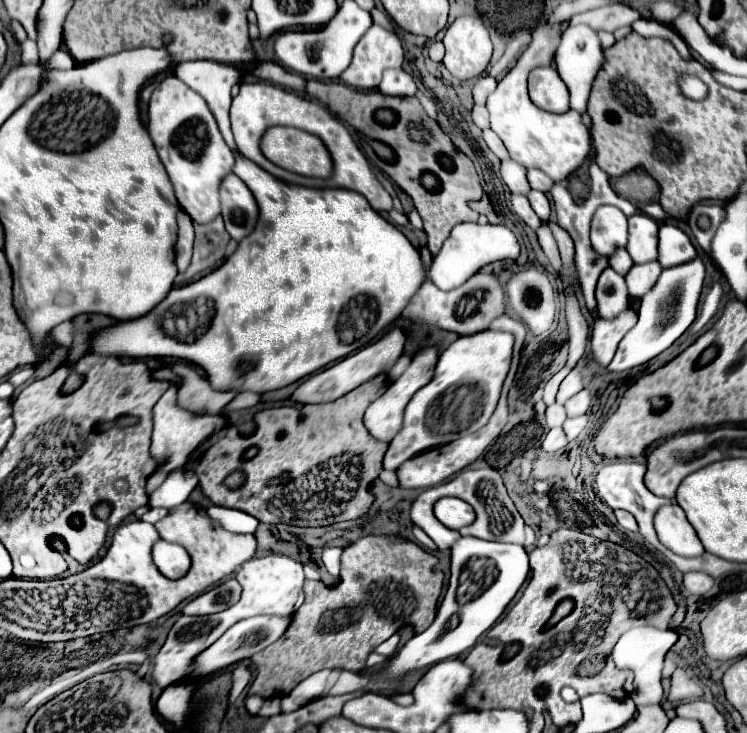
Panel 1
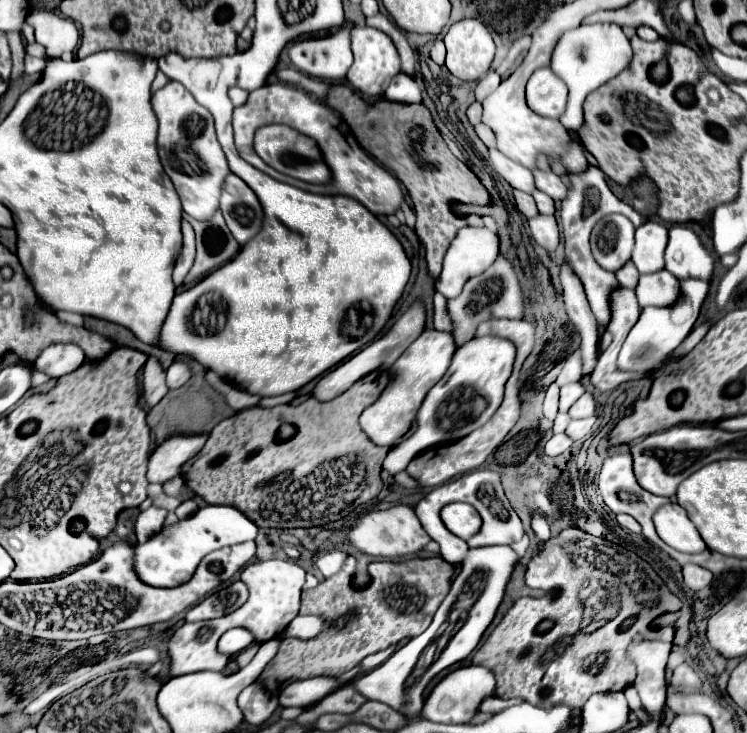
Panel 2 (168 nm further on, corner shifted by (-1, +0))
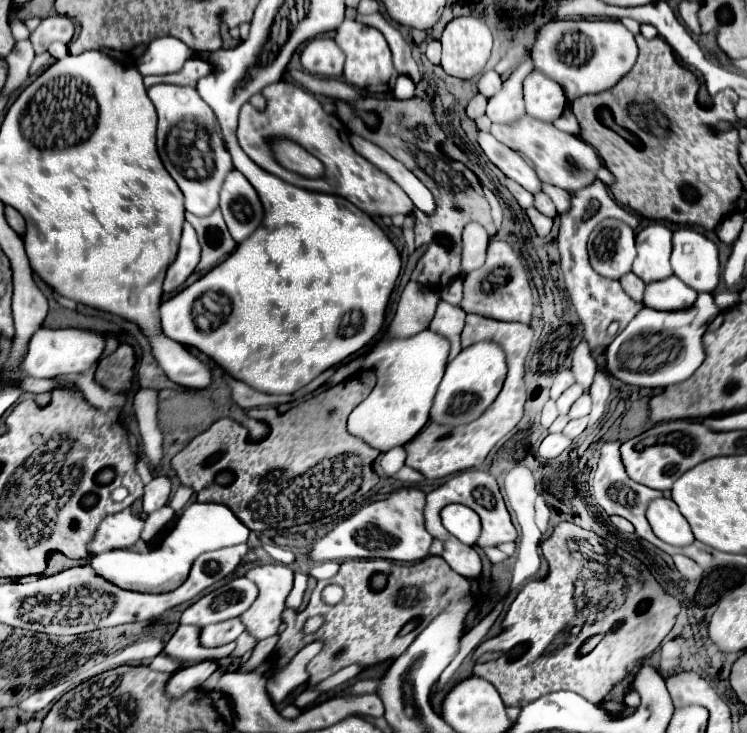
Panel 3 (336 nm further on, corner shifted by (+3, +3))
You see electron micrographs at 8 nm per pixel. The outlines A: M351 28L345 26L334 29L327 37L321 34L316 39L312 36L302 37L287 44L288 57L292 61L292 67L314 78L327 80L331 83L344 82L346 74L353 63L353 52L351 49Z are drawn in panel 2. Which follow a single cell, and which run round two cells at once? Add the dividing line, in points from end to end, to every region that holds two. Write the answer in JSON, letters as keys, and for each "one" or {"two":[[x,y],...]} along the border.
{"A":"one"}

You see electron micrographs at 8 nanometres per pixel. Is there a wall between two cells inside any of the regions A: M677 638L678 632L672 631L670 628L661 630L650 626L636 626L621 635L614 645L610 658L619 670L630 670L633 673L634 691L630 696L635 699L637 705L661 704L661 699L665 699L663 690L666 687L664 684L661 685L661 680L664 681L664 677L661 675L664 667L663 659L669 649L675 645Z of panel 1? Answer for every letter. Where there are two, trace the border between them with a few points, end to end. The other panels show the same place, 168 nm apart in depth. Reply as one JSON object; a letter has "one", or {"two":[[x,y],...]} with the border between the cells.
{"A":"one"}

